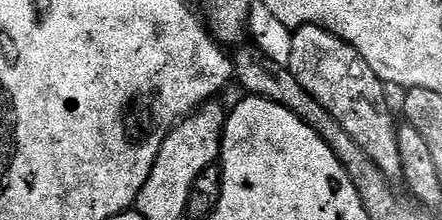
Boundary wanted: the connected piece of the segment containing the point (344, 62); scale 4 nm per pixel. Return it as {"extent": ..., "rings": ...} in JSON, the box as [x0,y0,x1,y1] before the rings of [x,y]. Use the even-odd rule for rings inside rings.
{"extent":[287,26,400,180],"rings":[[[318,26],[296,27],[287,69],[316,102],[323,104],[339,128],[343,128],[347,136],[355,140],[355,144],[377,165],[379,172],[383,172],[390,180],[400,179],[398,123],[393,122],[389,102],[385,99],[386,83],[375,76],[375,72],[371,72],[371,64],[367,64],[367,60],[363,60],[363,56],[359,56],[351,44]]]}

